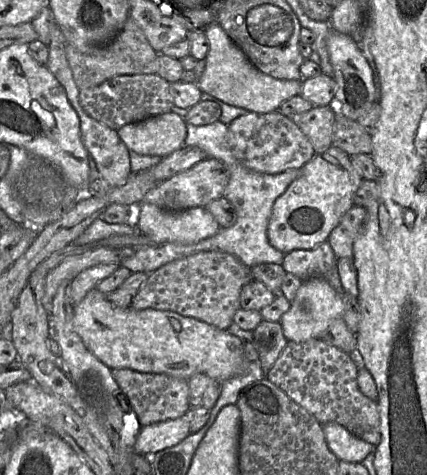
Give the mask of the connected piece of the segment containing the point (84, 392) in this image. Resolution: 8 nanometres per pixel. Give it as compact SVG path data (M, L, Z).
M65 281L59 286L50 305L51 331L60 345L60 356L68 368L80 396L97 413L99 420L107 429L114 446L131 449L132 456L142 456L150 459L150 456L141 455L134 450L136 438L142 426L136 413L129 406L125 394L113 378L111 369L87 349L73 328L74 305L70 302L66 293L70 282Z

